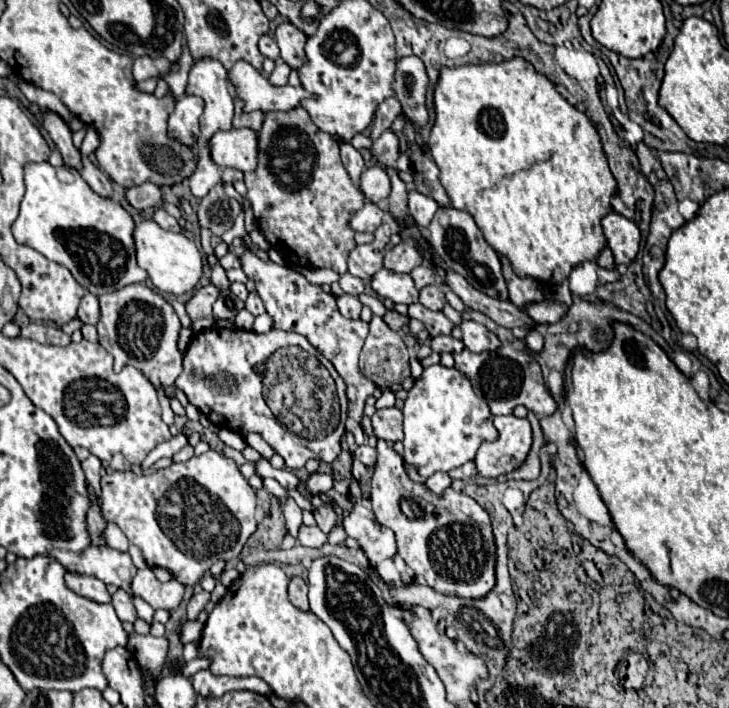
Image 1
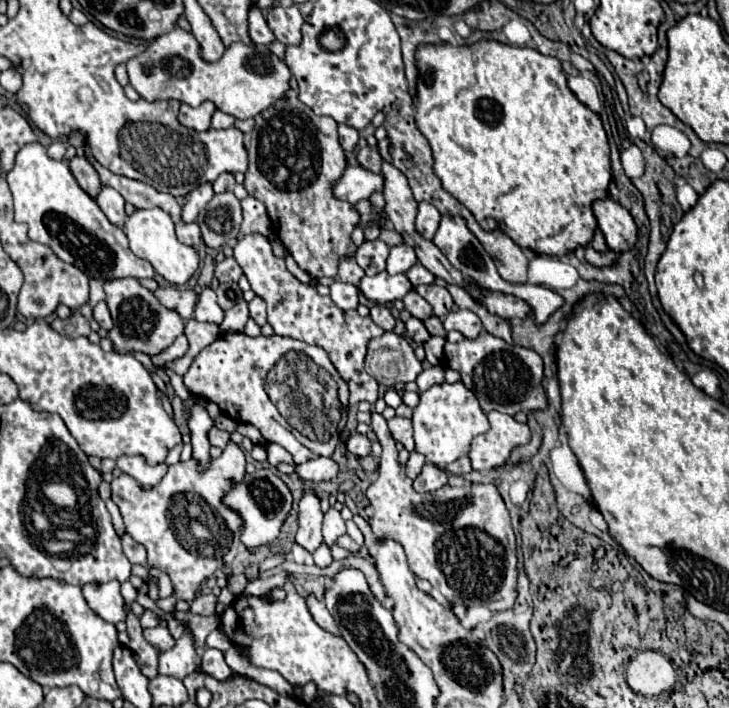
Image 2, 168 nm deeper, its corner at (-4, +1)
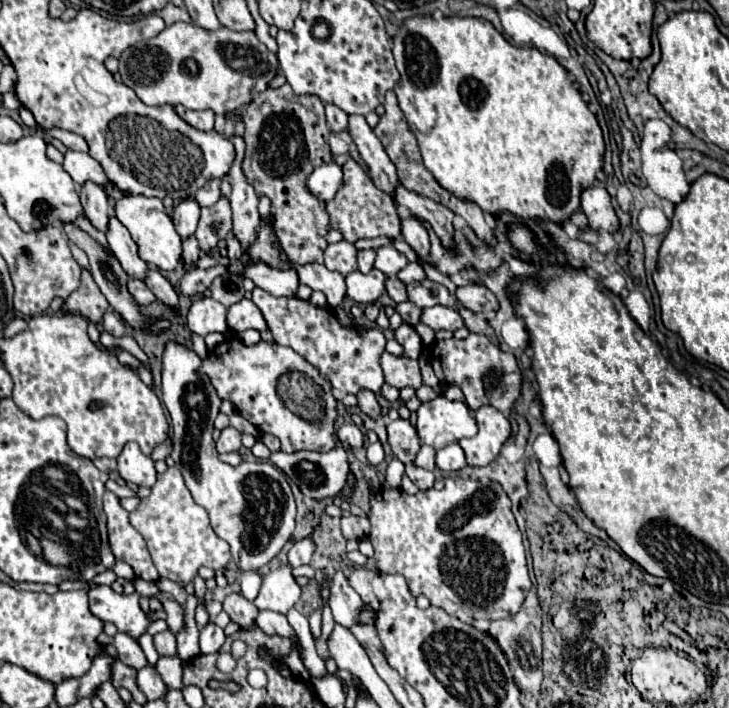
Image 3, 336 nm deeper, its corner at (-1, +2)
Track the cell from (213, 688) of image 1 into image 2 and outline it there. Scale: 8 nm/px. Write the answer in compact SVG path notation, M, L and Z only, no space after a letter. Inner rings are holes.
M205 647L205 651L201 653L201 657L203 657L201 671L213 675L213 677L219 679L219 681L225 681L225 679L231 677L233 671L227 667L227 663L225 663L225 659L223 659L223 651L219 651L219 649L211 649L211 647Z

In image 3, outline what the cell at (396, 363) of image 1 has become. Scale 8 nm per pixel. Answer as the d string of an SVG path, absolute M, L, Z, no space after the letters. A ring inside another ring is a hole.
M384 352L380 358L380 366L384 370L384 380L386 384L394 388L420 388L422 386L422 376L420 376L420 366L418 360L410 360L406 356L394 356Z

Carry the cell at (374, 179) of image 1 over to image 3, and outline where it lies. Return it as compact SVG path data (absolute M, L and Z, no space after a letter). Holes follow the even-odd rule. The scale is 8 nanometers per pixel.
M334 162L322 164L318 170L314 170L308 182L310 192L322 202L330 202L336 196L336 192L342 188L342 184L344 184L342 168Z

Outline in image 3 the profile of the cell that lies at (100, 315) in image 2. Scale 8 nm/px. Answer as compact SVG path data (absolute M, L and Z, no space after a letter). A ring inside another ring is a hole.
M108 310L108 312L104 314L102 324L104 324L104 330L110 332L112 336L116 336L116 338L120 338L120 336L124 334L124 324L122 324L122 320L120 320L112 310Z

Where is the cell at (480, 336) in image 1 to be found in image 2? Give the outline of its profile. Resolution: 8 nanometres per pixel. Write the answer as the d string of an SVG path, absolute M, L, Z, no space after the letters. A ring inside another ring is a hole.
M461 309L451 311L449 315L445 315L443 327L445 327L445 331L457 329L457 331L461 331L467 339L475 339L475 337L483 331L481 319L479 319L475 313L471 313L471 311L461 311Z

